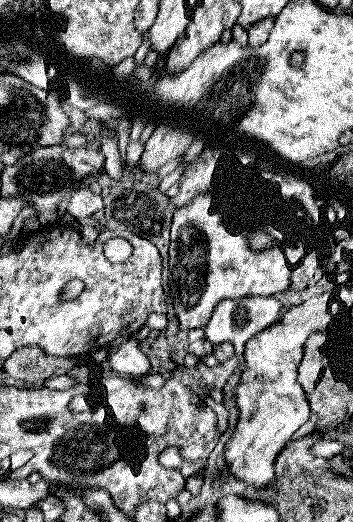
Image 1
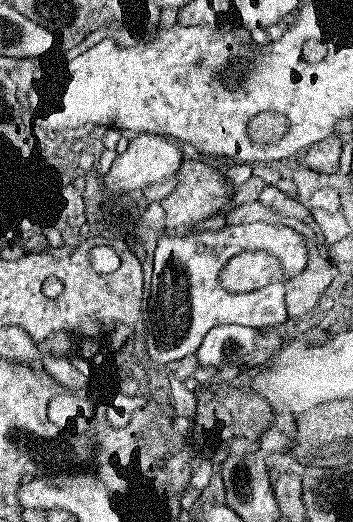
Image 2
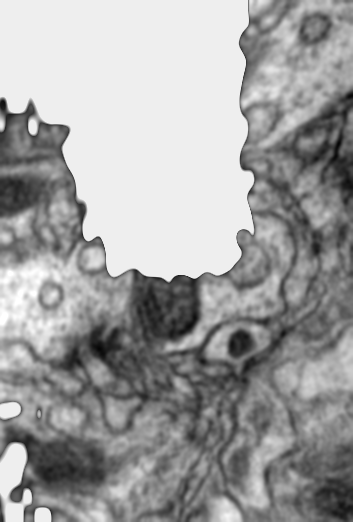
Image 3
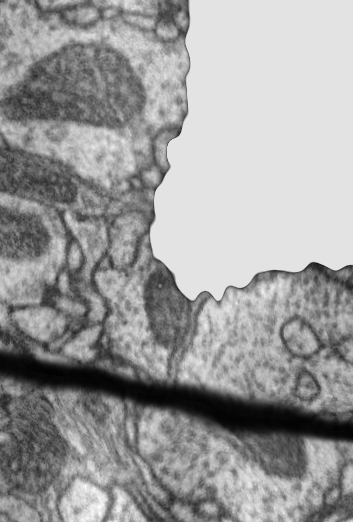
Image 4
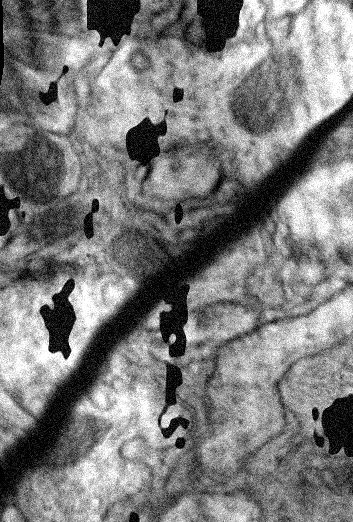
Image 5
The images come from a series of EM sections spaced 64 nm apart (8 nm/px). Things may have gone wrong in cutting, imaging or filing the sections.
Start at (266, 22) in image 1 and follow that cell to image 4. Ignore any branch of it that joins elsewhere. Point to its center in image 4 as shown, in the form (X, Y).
(84, 14)

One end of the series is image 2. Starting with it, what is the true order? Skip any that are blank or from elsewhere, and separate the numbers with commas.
2, 3, 1, 5, 4

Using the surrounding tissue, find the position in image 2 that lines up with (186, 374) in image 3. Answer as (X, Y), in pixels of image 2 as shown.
(184, 381)

